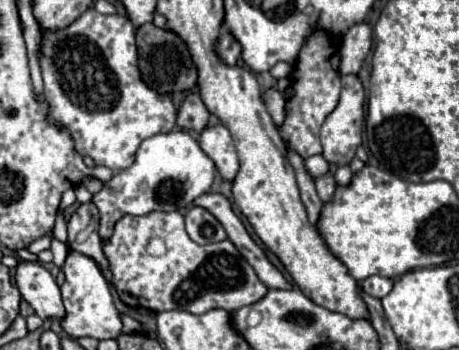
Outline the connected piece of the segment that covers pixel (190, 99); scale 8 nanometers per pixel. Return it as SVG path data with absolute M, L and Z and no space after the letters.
M194 92L188 94L180 112L178 112L176 124L186 130L202 132L206 128L206 122L208 122L208 110L206 110L204 102L200 100L198 94L194 94Z

